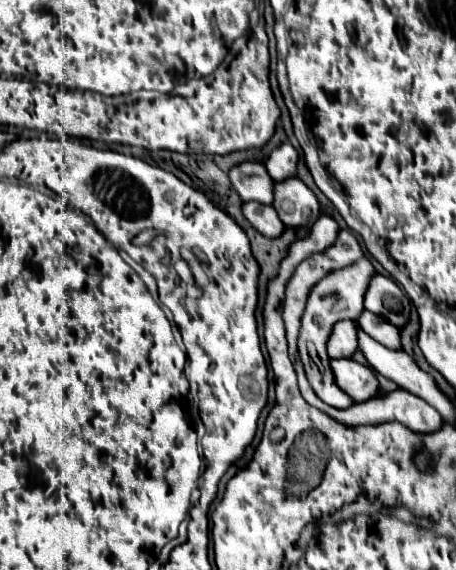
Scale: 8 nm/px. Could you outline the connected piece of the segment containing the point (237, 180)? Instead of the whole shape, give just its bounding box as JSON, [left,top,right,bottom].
[229,163,273,205]

